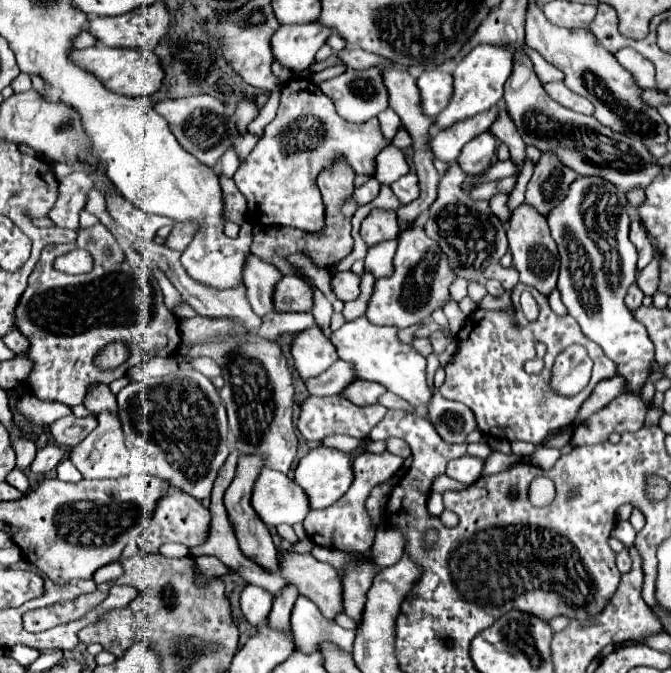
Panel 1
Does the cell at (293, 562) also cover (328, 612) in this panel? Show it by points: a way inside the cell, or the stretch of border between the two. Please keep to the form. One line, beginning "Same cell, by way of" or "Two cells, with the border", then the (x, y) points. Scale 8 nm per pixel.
Same cell, by way of (301, 573), (332, 599)

